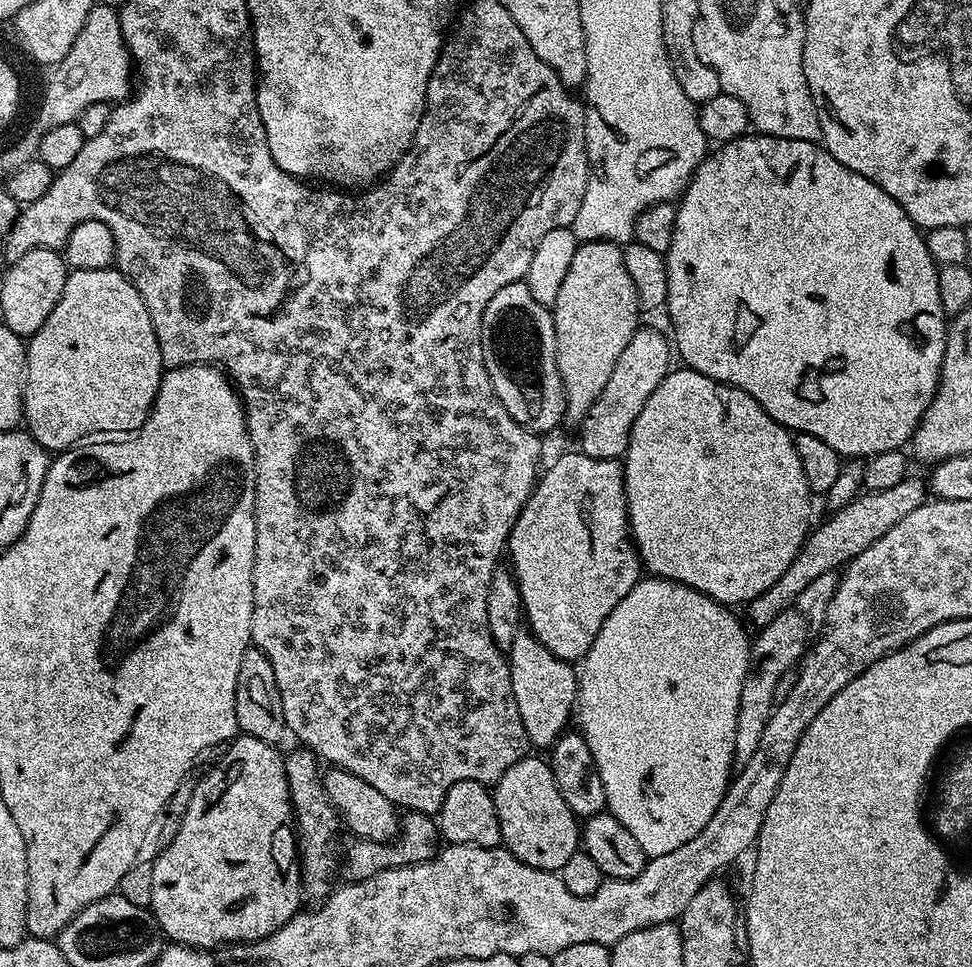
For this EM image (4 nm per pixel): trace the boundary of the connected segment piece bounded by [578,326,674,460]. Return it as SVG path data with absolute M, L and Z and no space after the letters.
M641 326L636 329L634 338L630 338L626 350L622 350L614 366L614 374L610 374L602 394L598 394L594 406L590 406L578 425L579 451L590 458L607 460L620 460L628 451L628 435L632 433L638 414L642 414L642 406L646 406L646 398L650 398L650 394L654 394L654 390L658 390L658 386L667 378L670 371L668 363L672 356L674 360L669 337L665 336L656 328Z

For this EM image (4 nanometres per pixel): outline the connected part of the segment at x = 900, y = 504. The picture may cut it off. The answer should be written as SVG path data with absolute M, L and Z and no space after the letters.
M915 474L905 476L902 482L890 486L887 490L861 491L860 495L846 506L835 509L829 520L817 528L815 525L809 531L804 545L798 550L794 562L790 562L786 574L782 574L782 578L778 578L778 582L774 582L770 590L762 590L758 598L748 601L747 623L756 630L770 626L770 622L774 622L774 618L778 618L778 614L782 614L782 610L786 610L786 606L790 606L794 598L798 598L798 594L802 594L802 590L806 590L806 586L810 586L810 582L818 578L818 574L843 569L855 556L862 554L866 546L874 546L874 542L878 542L882 534L894 530L894 526L898 526L898 522L902 522L906 514L918 510L918 506L928 503L929 499L929 485L925 481L923 484Z

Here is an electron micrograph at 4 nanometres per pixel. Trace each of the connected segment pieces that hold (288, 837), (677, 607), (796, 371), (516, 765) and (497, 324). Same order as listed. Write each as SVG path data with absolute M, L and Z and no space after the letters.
M243 734L237 735L235 739L231 741L223 749L224 757L221 758L220 761L217 762L216 768L212 768L208 773L205 774L204 777L201 778L200 781L196 784L196 789L192 792L192 801L188 804L188 809L184 812L184 817L180 820L180 825L176 828L176 833L172 836L172 841L169 842L168 845L165 846L164 849L161 850L160 853L157 854L156 860L153 859L151 861L152 873L154 874L154 879L152 880L152 889L151 889L151 897L150 902L152 903L152 907L150 909L152 913L152 917L158 922L158 926L160 927L161 932L164 933L165 937L171 943L174 944L184 944L188 948L202 948L205 950L216 950L216 947L219 946L223 940L248 940L247 942L255 942L257 940L265 940L269 934L271 934L274 930L278 930L285 924L286 922L290 922L290 918L295 916L297 912L301 911L302 904L300 904L300 900L302 901L302 885L300 882L300 853L298 851L298 833L294 827L294 817L292 814L292 803L290 802L290 790L288 789L288 783L286 782L286 766L284 765L284 756L282 752L279 752L281 749L277 747L275 744L267 744L266 742L262 742L258 738L254 738L253 736L245 736Z
M649 575L641 578L632 587L630 594L610 610L606 622L602 622L602 630L598 630L598 638L594 638L594 646L584 655L578 668L578 731L583 736L586 746L590 746L590 754L594 754L594 766L598 770L598 778L602 778L602 786L606 790L606 808L611 812L634 839L642 846L645 857L651 858L670 854L670 850L678 850L690 838L694 838L714 818L728 785L734 776L734 726L738 726L738 702L742 698L742 682L746 682L748 659L752 653L750 632L735 616L731 607L711 600L706 594L694 590L685 584L673 580L663 580L661 576Z
M763 134L739 136L736 140L728 140L715 150L709 151L691 180L688 181L688 185L684 188L684 195L679 197L676 204L674 238L670 238L670 250L664 256L664 265L668 271L666 312L672 315L673 333L671 332L671 335L674 337L675 351L678 353L679 359L680 356L684 359L681 361L687 367L706 374L721 384L729 384L731 388L737 388L750 394L750 398L754 398L754 402L758 402L762 406L762 410L766 410L766 414L770 414L770 418L777 420L782 427L793 433L805 432L806 434L814 434L814 438L822 438L822 442L826 442L826 446L831 446L842 458L867 458L874 454L894 452L903 449L911 441L912 435L916 433L916 428L920 425L920 419L924 417L930 402L936 396L950 320L944 311L938 290L939 267L926 246L921 229L917 228L915 222L908 217L906 210L902 210L902 206L898 206L898 202L894 198L890 198L890 194L886 194L886 190L882 190L882 186L870 182L870 178L862 178L862 174L854 174L854 170L842 166L842 162L838 162L838 158L829 154L827 148L811 140L791 140L790 138L778 138Z
M524 754L520 759L513 760L491 789L497 808L498 826L501 827L502 844L510 854L514 854L514 858L518 858L518 862L526 862L526 866L534 866L543 872L559 873L560 868L566 866L566 862L570 862L572 855L581 847L582 828L577 817L572 815L570 806L562 802L562 794L558 794L558 786L547 759L539 760L532 755L536 754Z
M514 282L510 286L502 286L496 290L496 293L488 297L486 310L480 313L480 358L482 367L488 372L488 382L494 386L496 398L502 402L506 415L512 419L513 424L519 424L521 429L527 430L533 434L540 432L552 432L564 420L564 411L566 411L566 394L562 386L562 378L558 374L558 362L556 361L556 335L554 334L554 318L552 309L549 305L540 304L534 294L530 294L527 284L523 282Z

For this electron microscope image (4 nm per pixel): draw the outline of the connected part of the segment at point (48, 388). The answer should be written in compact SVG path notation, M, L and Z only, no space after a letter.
M115 267L102 270L78 270L69 271L66 278L66 286L62 290L62 298L58 298L58 306L50 310L50 318L42 326L42 330L35 332L27 341L28 366L24 373L24 418L23 423L27 431L32 433L42 447L49 453L59 454L89 438L96 438L99 432L104 434L135 434L146 422L146 418L152 409L152 403L156 401L156 395L160 389L160 379L165 374L162 362L162 354L159 353L158 338L155 337L154 326L151 325L150 314L146 310L144 297L138 294L135 283L127 280Z

